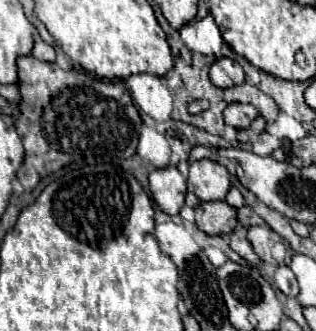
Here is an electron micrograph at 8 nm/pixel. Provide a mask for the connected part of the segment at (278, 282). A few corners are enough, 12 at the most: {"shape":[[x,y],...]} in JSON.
{"shape":[[279,266],[273,282],[285,296],[299,294],[289,266]]}

